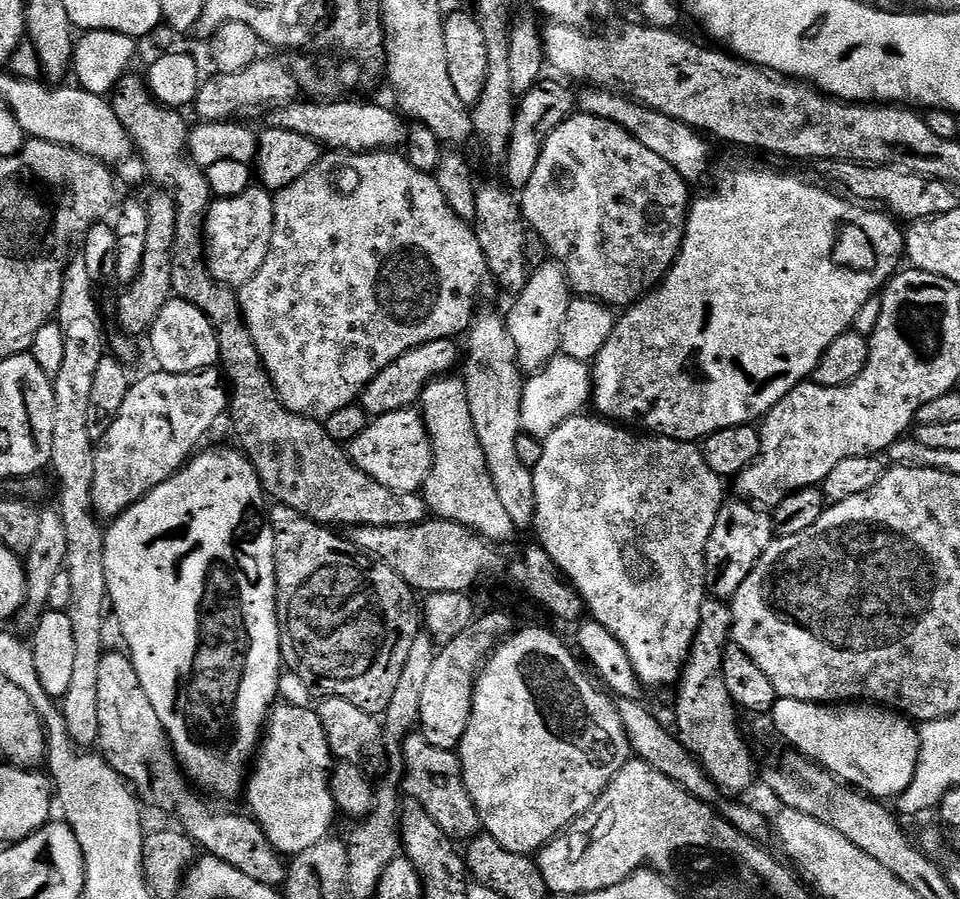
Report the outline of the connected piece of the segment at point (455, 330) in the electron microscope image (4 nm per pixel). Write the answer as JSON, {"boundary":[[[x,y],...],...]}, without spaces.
{"boundary":[[[389,150],[386,152],[329,151],[327,154],[321,155],[316,165],[310,170],[306,170],[306,174],[302,174],[302,178],[298,178],[298,182],[294,182],[290,186],[283,188],[282,191],[275,193],[274,230],[270,238],[270,250],[266,254],[266,262],[262,262],[258,274],[254,274],[254,278],[250,278],[250,282],[239,285],[238,295],[240,297],[240,313],[244,315],[244,321],[250,332],[250,338],[254,340],[254,346],[258,348],[258,354],[262,358],[264,368],[270,374],[270,378],[276,387],[276,393],[280,395],[280,400],[286,406],[286,410],[322,422],[326,418],[330,418],[330,414],[334,414],[334,410],[342,410],[342,406],[357,403],[360,398],[360,393],[364,391],[365,386],[378,374],[382,374],[382,370],[386,370],[386,366],[390,366],[390,362],[402,358],[402,354],[406,354],[410,350],[414,350],[418,346],[422,346],[431,340],[451,340],[459,337],[459,332],[460,335],[467,333],[468,329],[472,327],[473,319],[478,312],[478,309],[476,309],[476,299],[480,296],[480,287],[483,286],[484,280],[487,281],[488,279],[489,274],[488,267],[486,266],[486,258],[482,254],[482,246],[478,246],[475,227],[473,227],[469,221],[458,218],[458,214],[454,214],[454,210],[450,210],[450,204],[446,202],[446,198],[442,198],[442,190],[438,190],[438,182],[433,173],[423,172],[414,166],[410,166],[407,155],[401,154],[396,150]]]}

